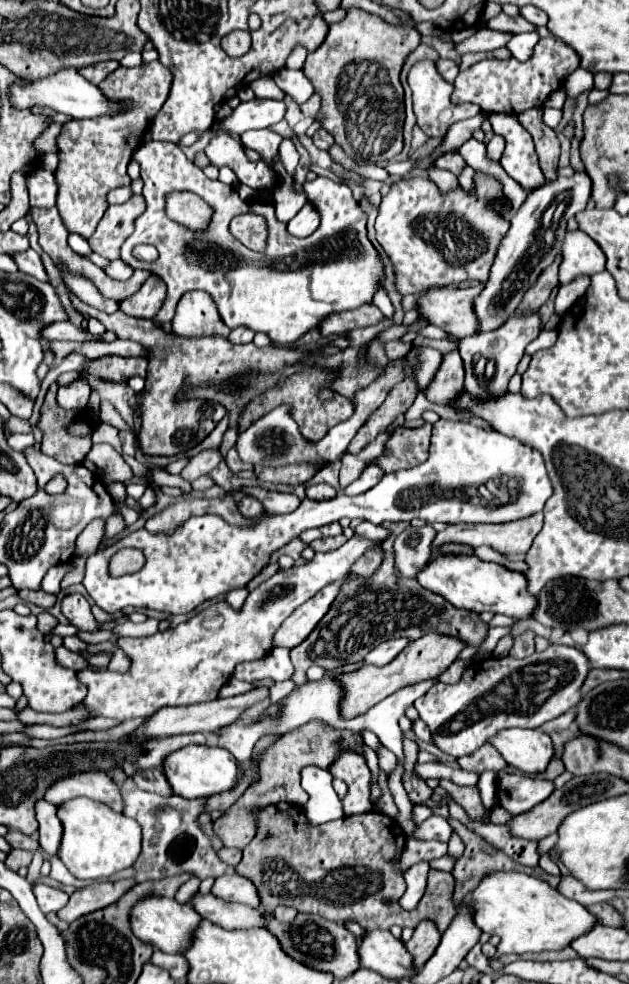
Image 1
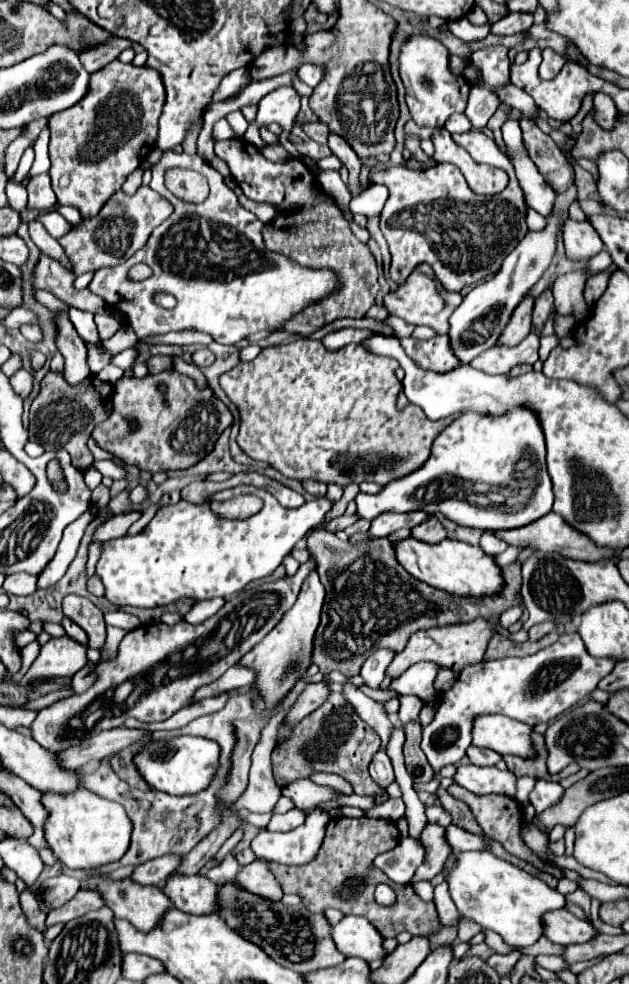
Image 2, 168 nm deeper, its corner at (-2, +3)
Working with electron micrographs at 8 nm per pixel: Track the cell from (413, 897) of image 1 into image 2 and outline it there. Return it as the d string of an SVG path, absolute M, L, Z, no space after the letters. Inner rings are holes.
M417 881L417 883L413 883L413 889L423 901L431 901L433 899L433 885L431 885L431 881Z

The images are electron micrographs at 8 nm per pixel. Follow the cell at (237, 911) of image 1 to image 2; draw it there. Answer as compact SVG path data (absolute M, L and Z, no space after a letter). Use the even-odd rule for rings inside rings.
M171 875L163 889L173 905L185 913L211 915L219 913L219 887L203 875Z

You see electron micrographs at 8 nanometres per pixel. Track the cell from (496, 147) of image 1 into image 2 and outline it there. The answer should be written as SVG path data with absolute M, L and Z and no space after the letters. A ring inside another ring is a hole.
M471 129L467 133L455 133L453 139L469 151L469 155L473 157L475 163L501 167L509 175L509 185L505 191L491 195L491 197L477 195L469 189L463 173L451 163L437 163L435 167L431 167L427 171L407 169L407 167L387 167L387 169L377 171L373 175L373 183L383 183L389 189L387 203L381 211L381 231L385 235L385 241L387 241L389 253L391 253L389 275L397 285L403 283L403 279L407 279L407 275L411 275L411 269L415 269L415 265L429 263L435 271L437 281L443 287L447 287L449 291L461 291L465 285L471 285L489 275L495 275L497 269L501 267L503 257L507 257L507 253L515 247L515 243L519 243L519 239L523 239L527 233L527 225L525 225L525 207L527 205L523 199L523 191L517 183L511 161L505 157L503 151L499 151L499 145L495 143L495 139L487 137L485 133L481 133L477 129Z

